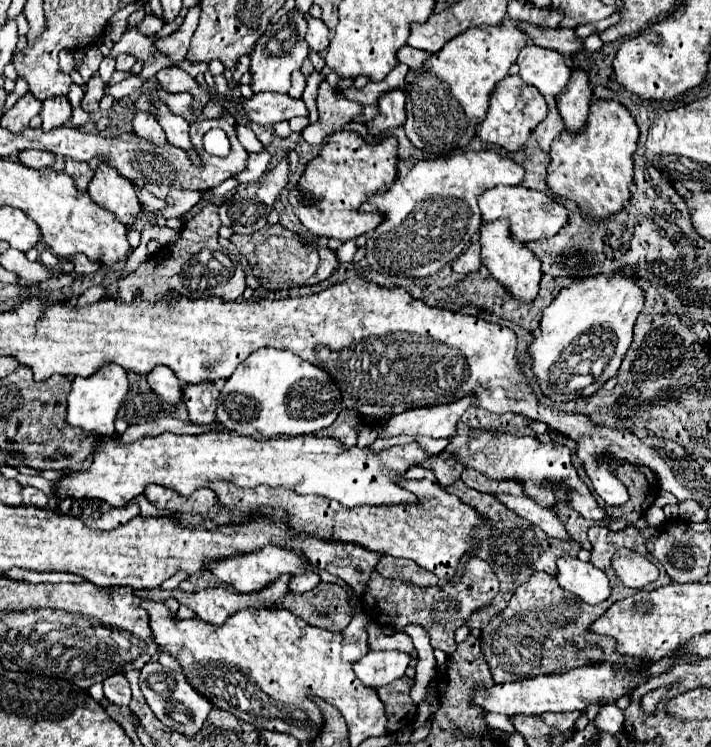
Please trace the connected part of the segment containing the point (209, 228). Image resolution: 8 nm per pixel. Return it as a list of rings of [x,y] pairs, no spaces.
[[[206,203],[192,219],[188,219],[180,231],[180,237],[172,243],[162,247],[156,255],[140,263],[140,267],[126,277],[118,279],[118,293],[122,301],[132,301],[136,291],[140,289],[148,301],[162,299],[166,291],[180,293],[190,299],[204,299],[204,297],[224,297],[226,301],[234,301],[242,297],[246,289],[246,275],[240,261],[232,261],[226,249],[218,243],[218,229],[220,229],[218,205]]]

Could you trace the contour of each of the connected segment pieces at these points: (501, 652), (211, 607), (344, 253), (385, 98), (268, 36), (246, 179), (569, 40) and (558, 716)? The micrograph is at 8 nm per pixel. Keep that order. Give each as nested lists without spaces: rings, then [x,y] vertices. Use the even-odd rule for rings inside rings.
[[[544,571],[534,573],[524,585],[516,589],[508,607],[496,617],[492,617],[492,621],[480,633],[480,647],[488,661],[494,681],[506,683],[506,681],[570,669],[568,661],[572,661],[572,649],[576,649],[576,645],[584,641],[584,633],[588,633],[588,625],[594,623],[596,619],[598,619],[598,605],[584,605],[582,601],[574,599],[572,593],[566,593],[564,589],[560,589],[558,581],[554,581],[552,575]]]
[[[290,575],[278,577],[272,585],[266,585],[260,593],[232,593],[222,587],[204,589],[198,593],[180,593],[180,603],[190,607],[200,619],[222,625],[232,613],[248,607],[272,607],[288,591]]]
[[[348,239],[348,241],[344,241],[340,247],[338,247],[338,251],[336,251],[336,255],[338,255],[338,261],[340,263],[350,263],[352,261],[352,257],[354,257],[354,253],[356,253],[356,241],[354,239]]]
[[[394,89],[384,93],[378,99],[378,109],[380,113],[368,123],[368,131],[372,135],[382,133],[384,129],[392,129],[392,127],[400,127],[406,121],[406,113],[404,113],[404,91],[402,89]]]
[[[296,9],[290,11],[286,17],[282,17],[276,25],[270,25],[266,29],[266,33],[256,41],[256,47],[250,53],[250,59],[252,59],[250,75],[252,75],[254,93],[264,93],[264,91],[288,93],[292,71],[302,67],[302,61],[308,57],[308,51],[310,51],[304,39],[304,33],[306,33],[306,15]]]
[[[262,149],[260,153],[250,153],[250,157],[248,157],[248,167],[246,167],[242,173],[238,173],[236,179],[240,181],[240,185],[256,183],[256,181],[264,175],[264,171],[268,169],[268,163],[270,163],[270,161],[272,161],[272,155],[270,155],[266,149]]]
[[[516,21],[516,25],[538,47],[552,49],[552,51],[558,51],[562,55],[572,55],[572,53],[576,53],[582,47],[582,41],[574,35],[574,29],[564,29],[564,27],[558,27],[558,29],[540,29],[538,25],[524,23],[524,21]]]
[[[572,711],[572,713],[544,713],[542,719],[546,721],[546,725],[558,729],[558,731],[568,731],[568,729],[574,729],[574,723],[576,719],[580,717],[580,713]]]

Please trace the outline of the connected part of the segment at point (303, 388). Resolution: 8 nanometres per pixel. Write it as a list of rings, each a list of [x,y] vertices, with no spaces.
[[[258,349],[244,363],[240,363],[238,369],[232,373],[232,377],[226,381],[224,389],[220,391],[216,409],[218,421],[228,431],[248,435],[254,439],[316,433],[320,429],[330,427],[336,421],[338,413],[340,413],[340,389],[334,385],[330,375],[324,369],[300,359],[296,353],[282,349]]]

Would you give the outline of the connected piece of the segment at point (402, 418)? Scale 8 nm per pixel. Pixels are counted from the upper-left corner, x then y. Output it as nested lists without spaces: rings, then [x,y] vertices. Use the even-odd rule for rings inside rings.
[[[474,393],[446,405],[408,409],[400,415],[390,417],[384,425],[378,425],[376,429],[380,437],[396,437],[396,435],[424,435],[434,439],[452,437],[456,433],[456,423],[472,403]]]

